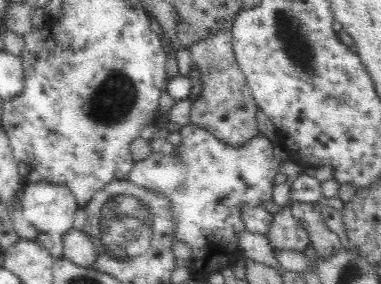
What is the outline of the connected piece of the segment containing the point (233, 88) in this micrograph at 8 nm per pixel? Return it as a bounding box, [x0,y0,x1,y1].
[184,29,261,147]

